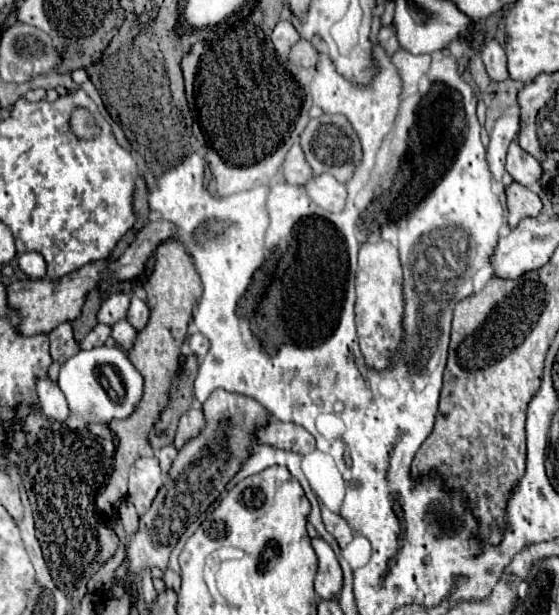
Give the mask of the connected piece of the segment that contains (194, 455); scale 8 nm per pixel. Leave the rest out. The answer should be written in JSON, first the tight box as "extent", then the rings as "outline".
{"extent":[127,389,267,573],"outline":[[[217,389],[205,401],[205,419],[207,423],[203,433],[197,439],[189,441],[177,453],[177,459],[173,461],[169,479],[165,483],[167,491],[163,501],[149,507],[149,511],[139,521],[139,531],[129,541],[127,557],[131,561],[131,573],[139,573],[151,567],[167,569],[169,553],[173,551],[187,523],[207,511],[207,507],[219,497],[221,485],[227,485],[227,481],[239,471],[239,467],[247,459],[255,427],[267,421],[267,411],[251,397]]]}

